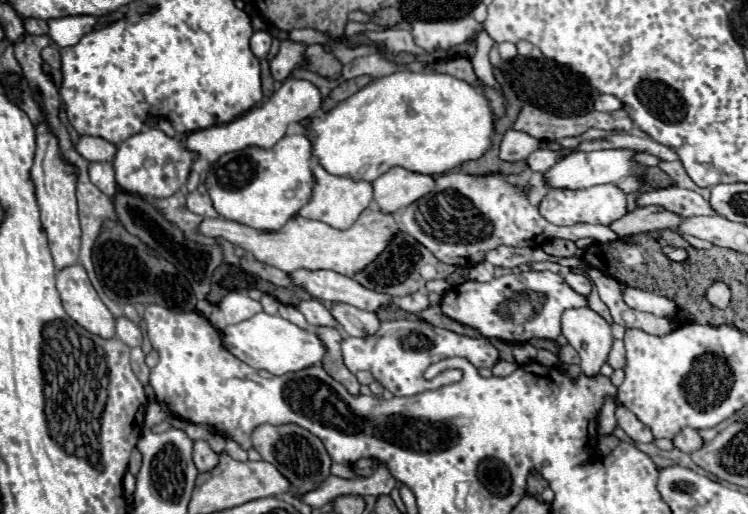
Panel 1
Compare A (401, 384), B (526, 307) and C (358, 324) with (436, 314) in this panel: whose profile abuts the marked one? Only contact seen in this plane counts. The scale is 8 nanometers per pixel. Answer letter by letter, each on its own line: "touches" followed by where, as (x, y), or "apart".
A: touches (449, 330)
B: touches (460, 322)
C: apart

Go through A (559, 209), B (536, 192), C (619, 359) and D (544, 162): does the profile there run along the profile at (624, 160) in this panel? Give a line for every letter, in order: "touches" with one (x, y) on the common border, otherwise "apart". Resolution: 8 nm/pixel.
A: touches (582, 188)
B: touches (545, 179)
C: apart
D: touches (553, 165)

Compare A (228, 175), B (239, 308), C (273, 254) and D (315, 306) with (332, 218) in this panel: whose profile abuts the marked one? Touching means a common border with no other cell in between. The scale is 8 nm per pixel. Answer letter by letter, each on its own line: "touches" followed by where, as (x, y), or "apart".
A: touches (313, 185)
B: apart
C: touches (334, 226)
D: apart

